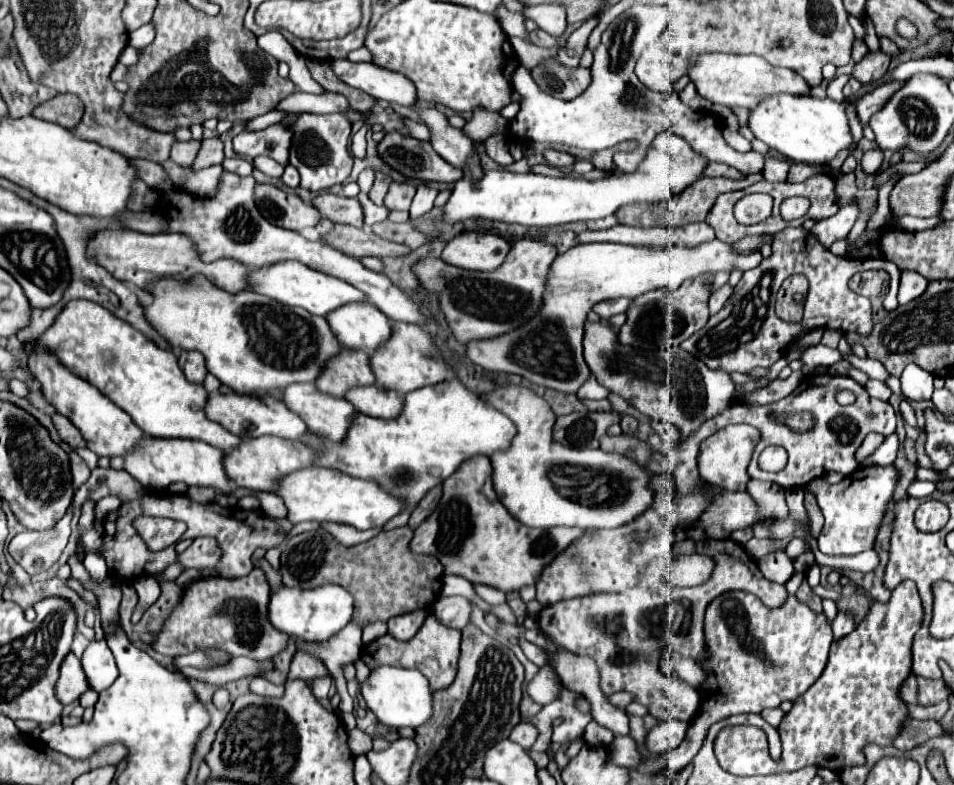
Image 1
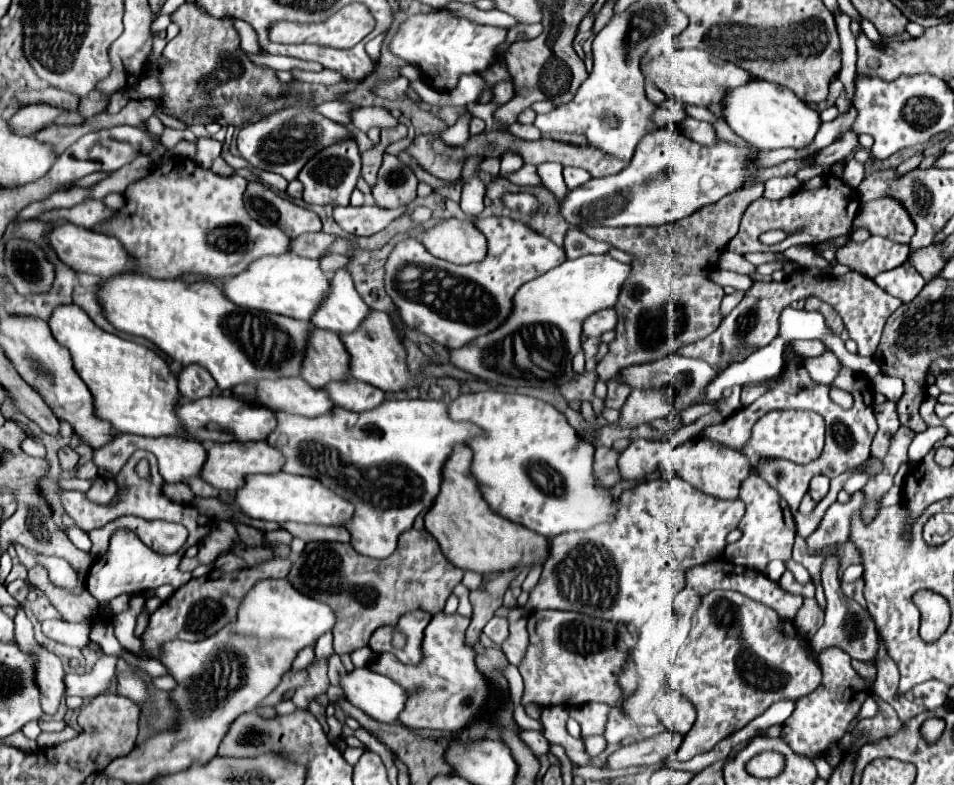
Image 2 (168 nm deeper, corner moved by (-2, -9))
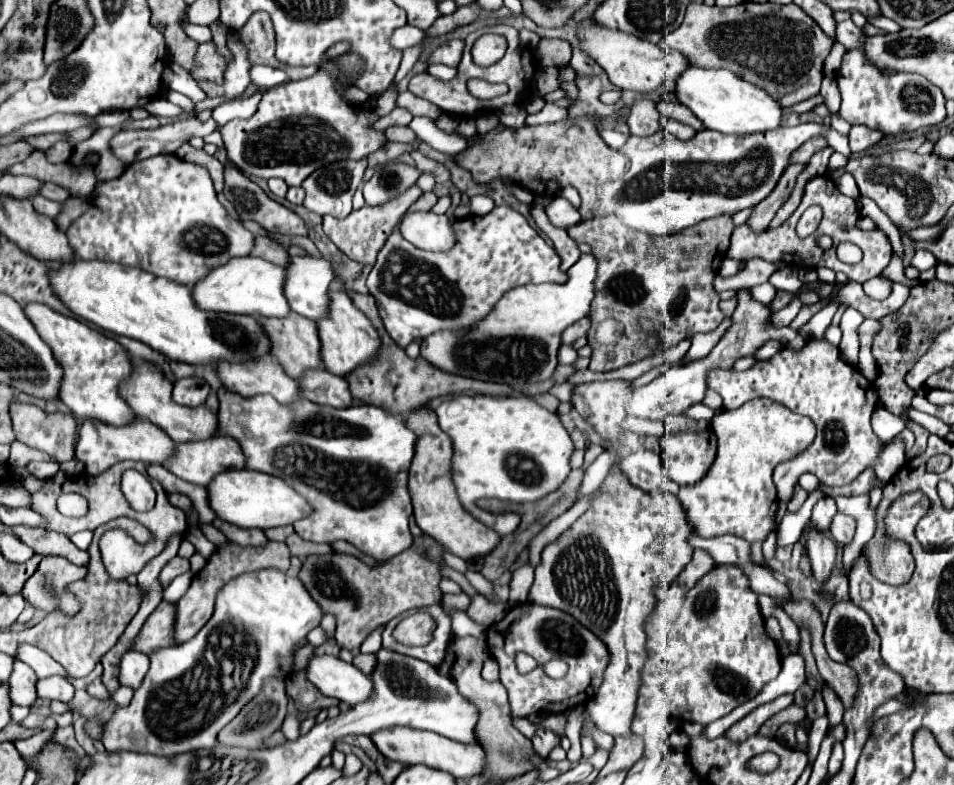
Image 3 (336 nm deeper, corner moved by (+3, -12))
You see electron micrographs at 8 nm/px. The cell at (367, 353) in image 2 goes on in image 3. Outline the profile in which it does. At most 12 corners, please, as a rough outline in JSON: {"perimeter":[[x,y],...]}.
{"perimeter":[[346,293],[320,319],[324,367],[344,377],[380,339]]}

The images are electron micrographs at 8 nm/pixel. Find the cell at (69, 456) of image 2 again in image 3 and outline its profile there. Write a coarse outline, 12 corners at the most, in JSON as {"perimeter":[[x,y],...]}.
{"perimeter":[[10,407],[16,441],[74,459],[74,415]]}

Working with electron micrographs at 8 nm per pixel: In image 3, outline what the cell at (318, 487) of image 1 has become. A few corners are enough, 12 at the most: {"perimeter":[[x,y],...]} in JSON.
{"perimeter":[[252,469],[208,483],[218,519],[292,525],[312,511],[282,479]]}

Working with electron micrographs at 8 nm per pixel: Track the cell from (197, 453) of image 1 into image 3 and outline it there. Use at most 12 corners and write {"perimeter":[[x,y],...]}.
{"perimeter":[[140,417],[128,427],[82,419],[86,473],[126,459],[160,465],[174,441]]}

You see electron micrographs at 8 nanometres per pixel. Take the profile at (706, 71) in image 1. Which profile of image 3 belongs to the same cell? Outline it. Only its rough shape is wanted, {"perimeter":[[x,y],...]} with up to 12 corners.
{"perimeter":[[582,21],[582,51],[618,89],[674,89],[678,51]]}

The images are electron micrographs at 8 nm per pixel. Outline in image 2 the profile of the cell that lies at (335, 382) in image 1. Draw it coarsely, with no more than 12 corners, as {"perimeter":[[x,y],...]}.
{"perimeter":[[313,328],[301,378],[313,388],[351,380],[351,356]]}

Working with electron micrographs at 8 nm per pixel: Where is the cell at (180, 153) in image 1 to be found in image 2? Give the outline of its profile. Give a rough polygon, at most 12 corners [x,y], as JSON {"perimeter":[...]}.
{"perimeter":[[165,128],[161,142],[173,150],[181,140],[197,142],[191,130]]}

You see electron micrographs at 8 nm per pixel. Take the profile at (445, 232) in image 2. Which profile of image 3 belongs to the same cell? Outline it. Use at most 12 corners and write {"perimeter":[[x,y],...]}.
{"perimeter":[[432,211],[406,213],[400,233],[424,251],[448,251],[452,221]]}

